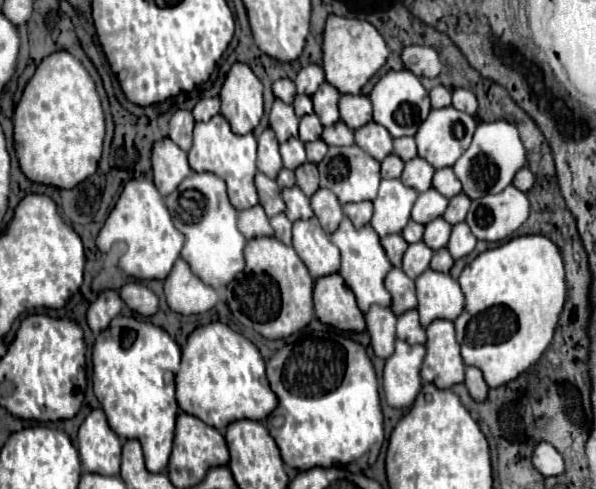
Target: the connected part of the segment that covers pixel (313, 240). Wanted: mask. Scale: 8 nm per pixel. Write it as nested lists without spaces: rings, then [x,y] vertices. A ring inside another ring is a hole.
[[[317,217],[293,223],[293,249],[307,265],[313,279],[337,273],[341,267],[339,251],[321,229]]]

